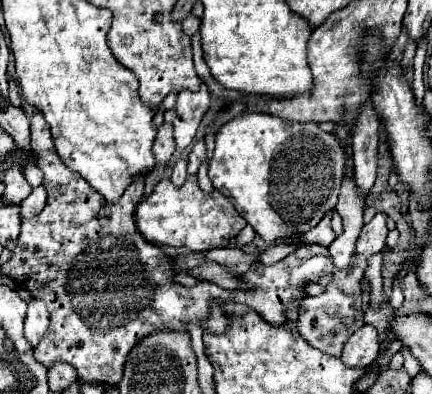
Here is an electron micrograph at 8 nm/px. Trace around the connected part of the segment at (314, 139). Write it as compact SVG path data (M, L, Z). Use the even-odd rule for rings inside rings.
M245 112L233 120L221 124L215 132L215 150L209 160L209 178L221 194L229 196L237 212L255 228L255 232L267 242L275 244L283 238L305 234L319 220L335 208L337 194L343 178L343 150L337 138L323 132L313 122L289 122L285 118L265 112Z

